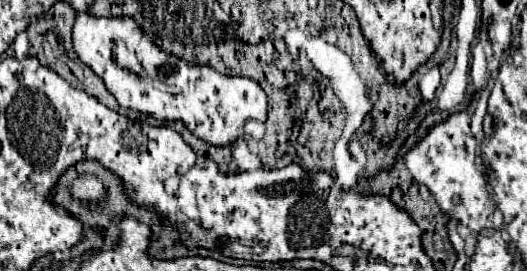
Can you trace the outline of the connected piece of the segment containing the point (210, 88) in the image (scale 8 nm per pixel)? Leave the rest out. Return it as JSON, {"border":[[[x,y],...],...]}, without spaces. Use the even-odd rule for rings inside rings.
{"border":[[[80,18],[78,32],[74,28],[74,52],[86,66],[94,70],[96,76],[104,80],[108,92],[112,92],[118,104],[124,108],[132,108],[160,120],[182,120],[198,138],[214,146],[232,144],[242,134],[248,120],[264,122],[267,118],[267,96],[254,80],[218,74],[218,70],[212,66],[194,66],[192,62],[174,58],[174,54],[166,54],[146,34],[142,34],[142,28],[134,22],[134,18]]]}

